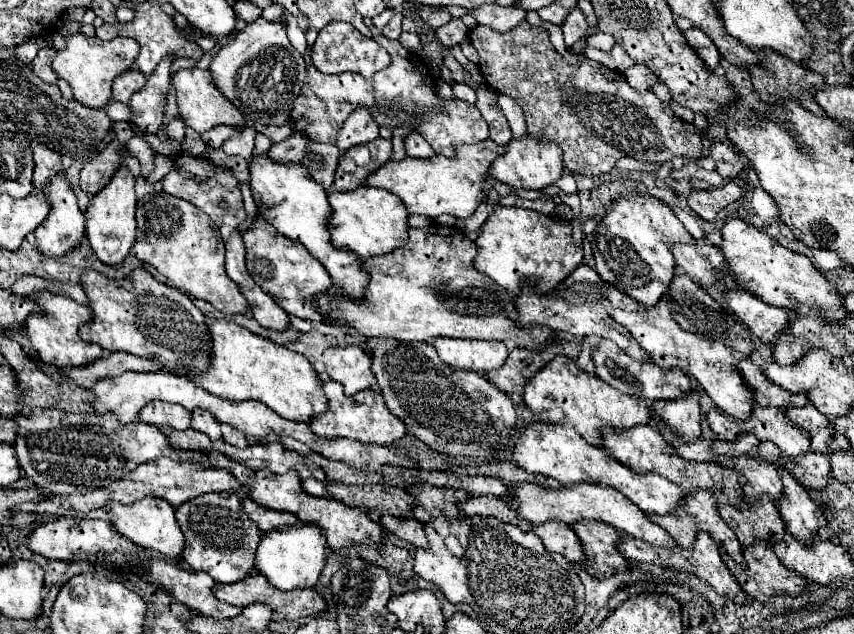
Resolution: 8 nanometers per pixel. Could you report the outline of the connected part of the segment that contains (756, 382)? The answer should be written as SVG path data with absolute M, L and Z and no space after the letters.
M749 358L747 360L741 360L739 362L739 372L741 376L745 378L745 382L749 384L749 388L753 390L755 394L755 402L759 406L775 406L775 408L783 408L787 410L789 406L795 406L795 408L801 408L805 406L809 400L805 396L805 392L799 392L799 394L793 394L789 390L783 390L781 386L773 384L757 364L753 364Z

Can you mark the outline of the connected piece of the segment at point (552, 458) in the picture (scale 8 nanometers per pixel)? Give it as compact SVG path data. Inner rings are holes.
M527 424L523 428L523 434L517 446L513 448L513 460L527 472L551 476L567 486L573 486L579 482L593 482L599 486L617 488L623 496L627 496L633 504L637 504L643 512L649 512L649 514L659 514L659 516L673 514L681 506L681 500L685 498L681 488L677 488L677 484L673 484L671 480L665 480L663 476L657 476L657 474L641 476L625 468L623 464L613 460L607 448L603 446L597 448L597 446L587 444L583 436L569 424L563 424L563 426L561 424Z

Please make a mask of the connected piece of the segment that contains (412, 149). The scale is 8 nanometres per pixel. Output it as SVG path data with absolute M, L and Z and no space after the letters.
M411 132L405 138L405 150L407 150L407 156L411 156L411 158L431 158L431 156L435 156L435 150L417 132Z

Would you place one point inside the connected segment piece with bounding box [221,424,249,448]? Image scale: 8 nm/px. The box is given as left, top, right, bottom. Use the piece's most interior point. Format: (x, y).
(233, 437)

